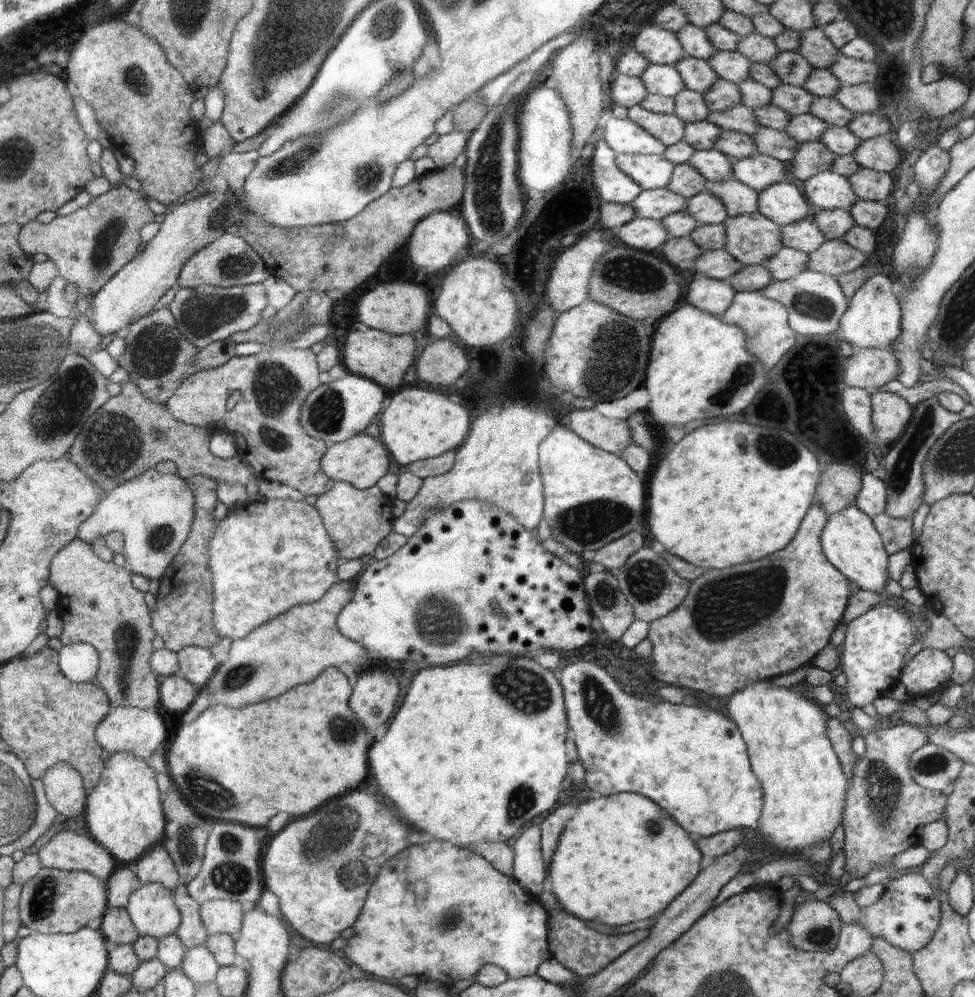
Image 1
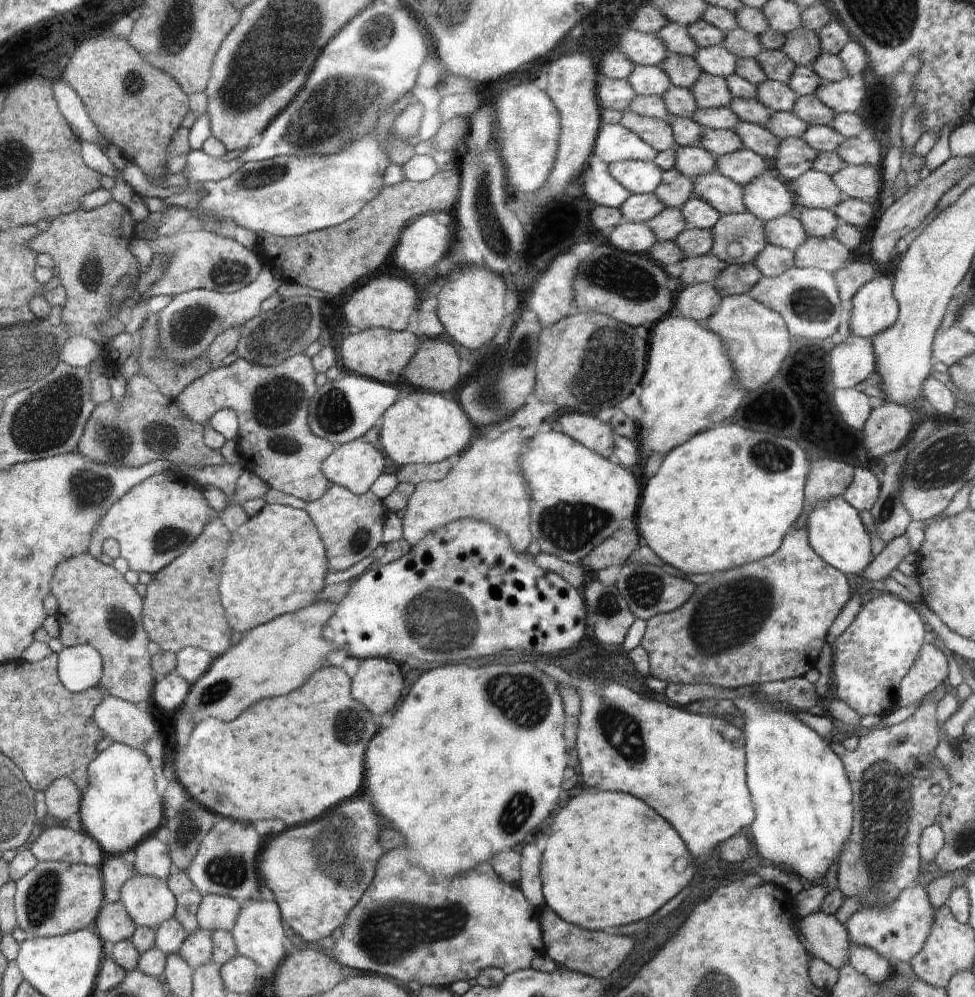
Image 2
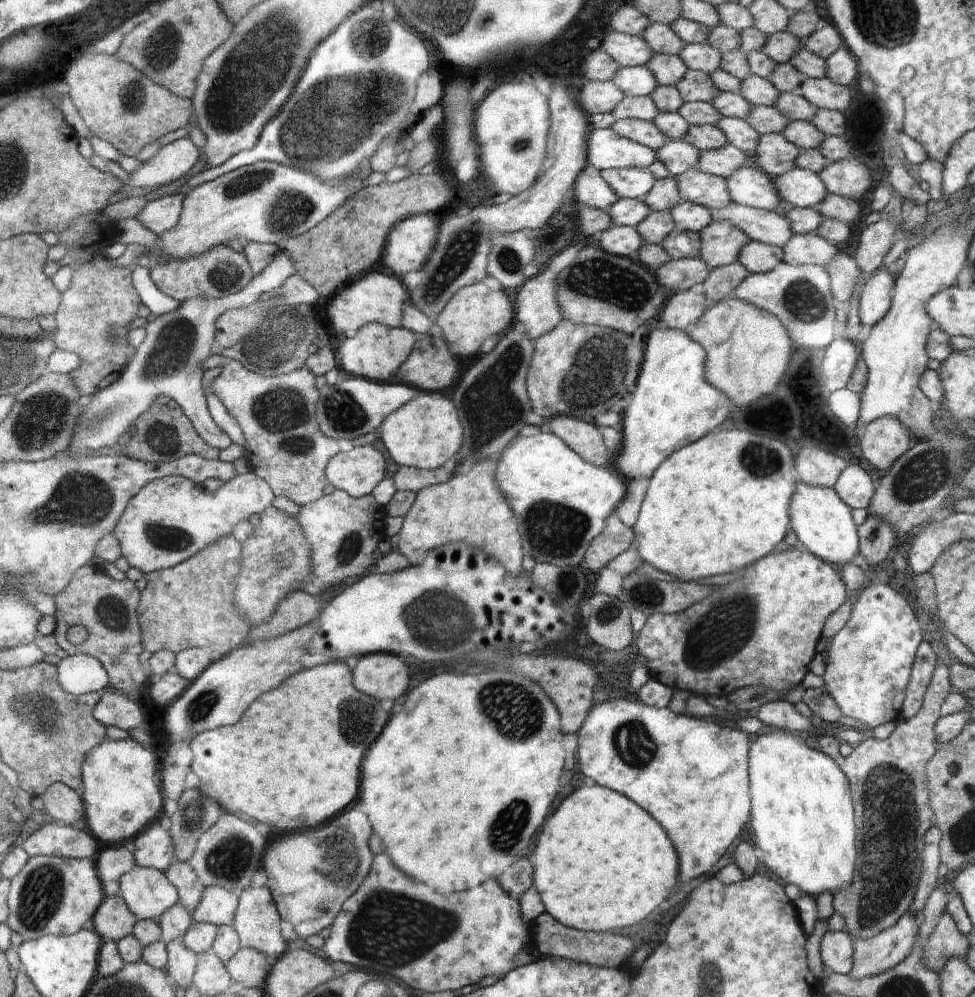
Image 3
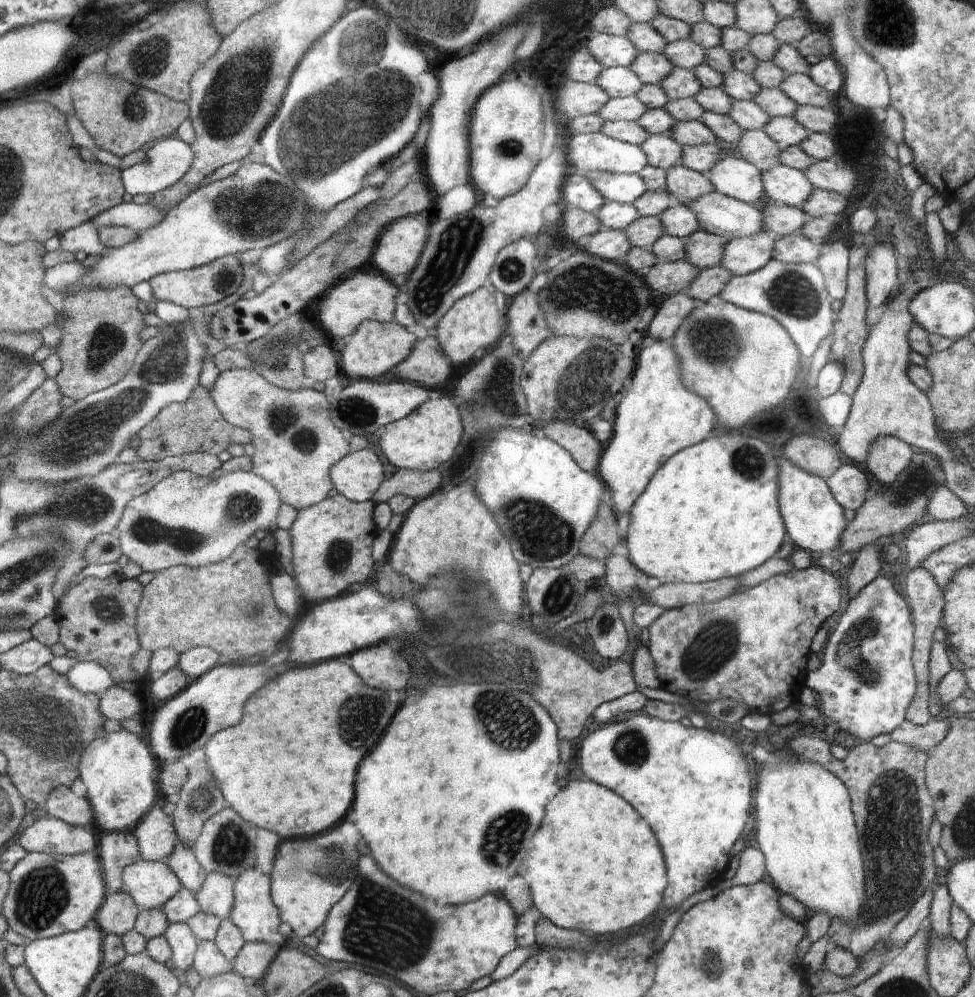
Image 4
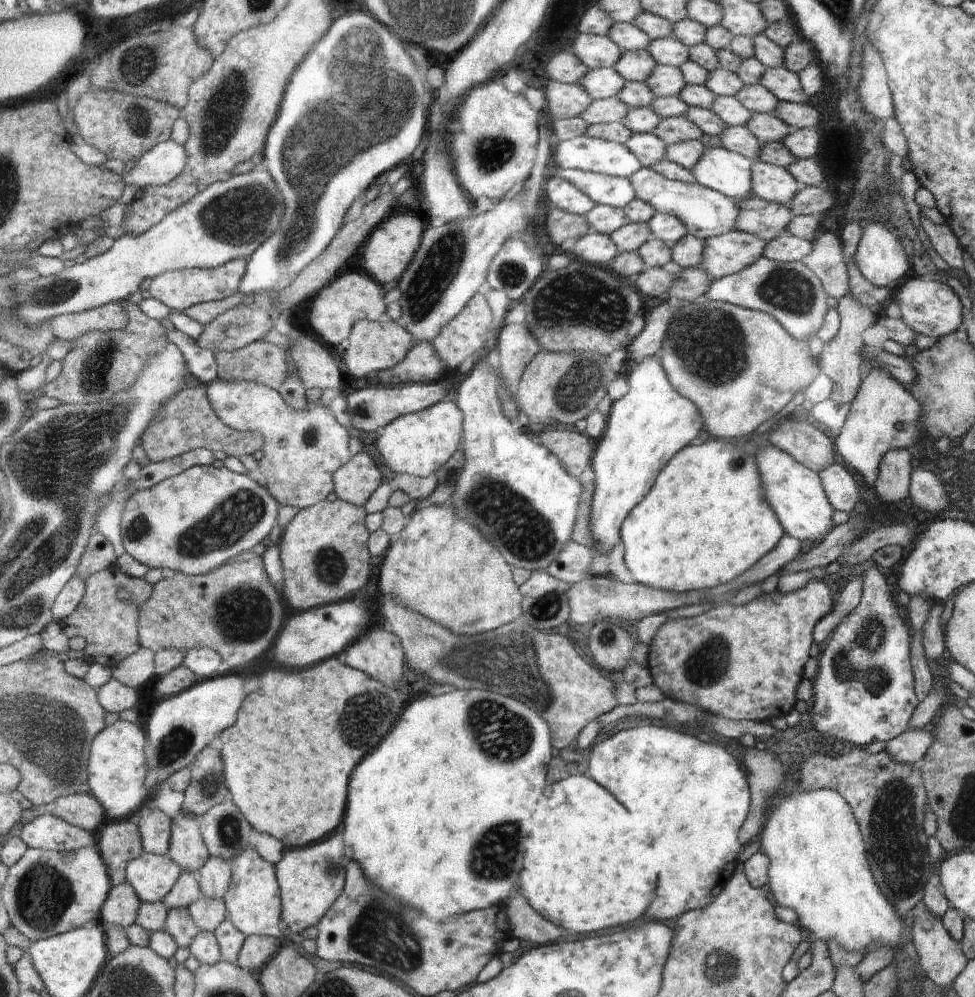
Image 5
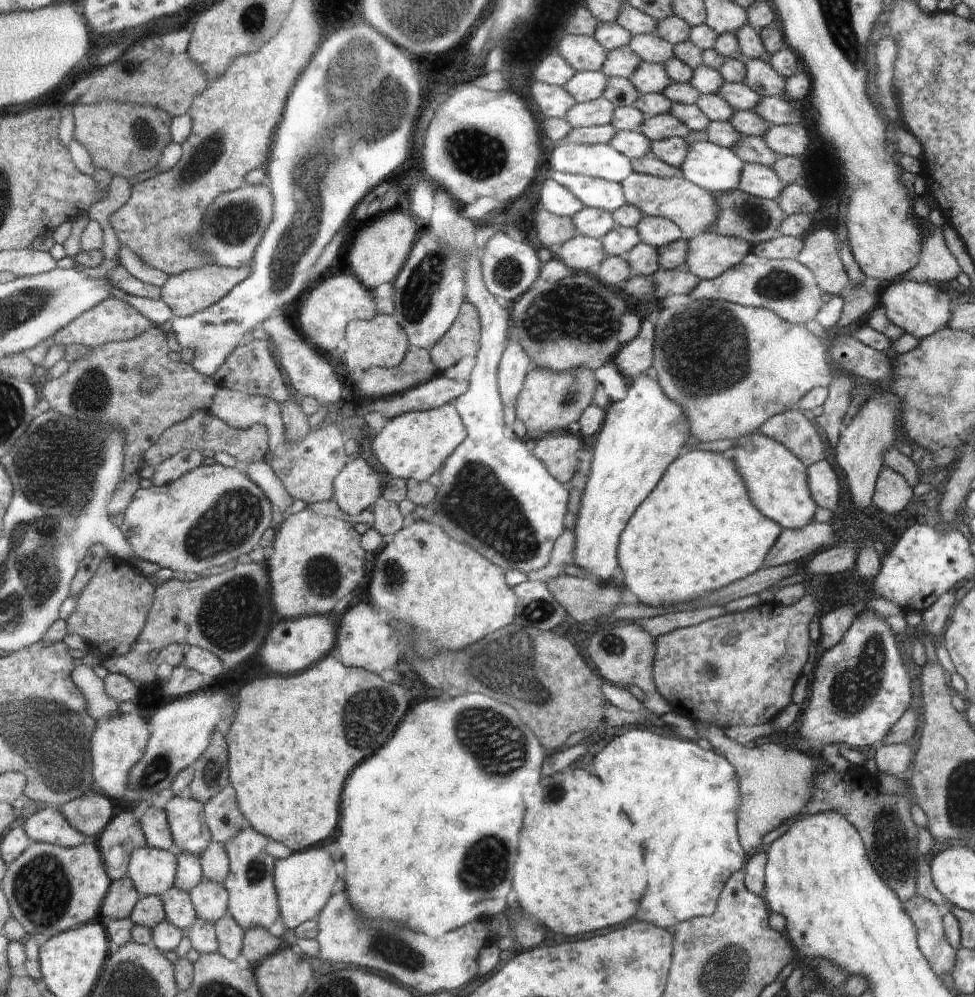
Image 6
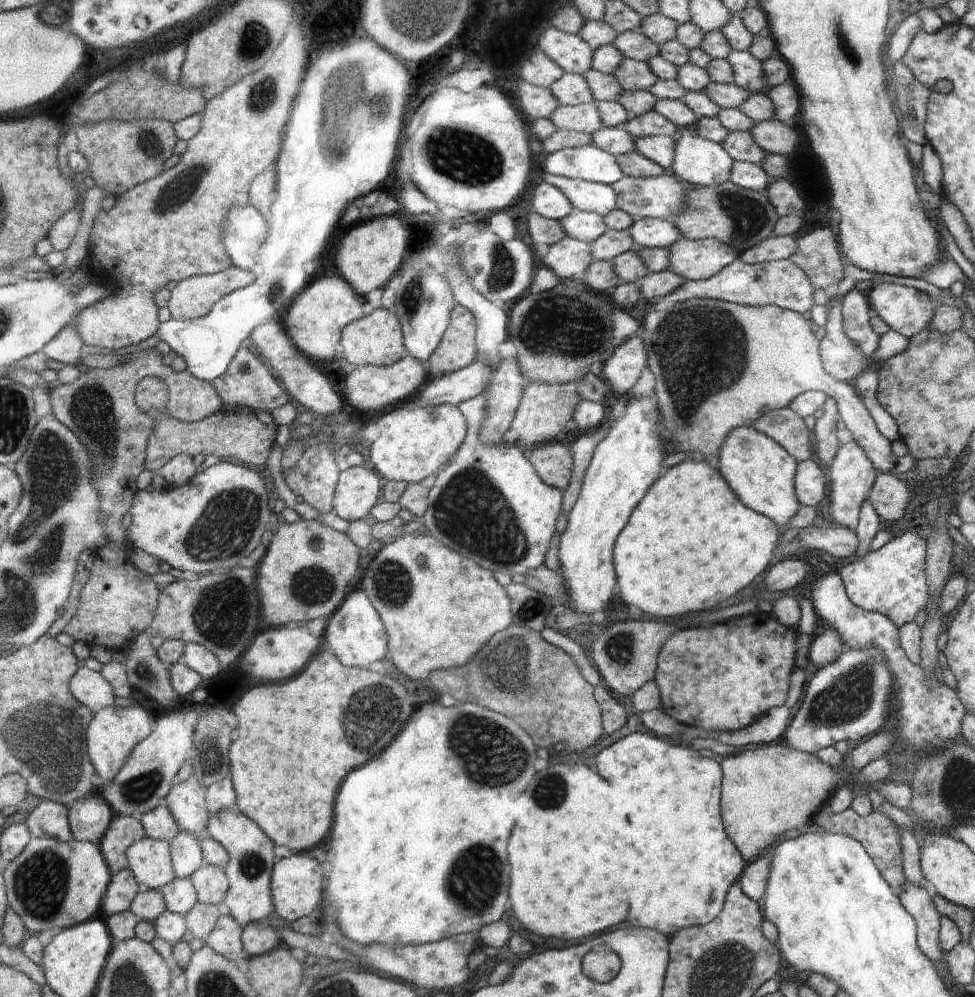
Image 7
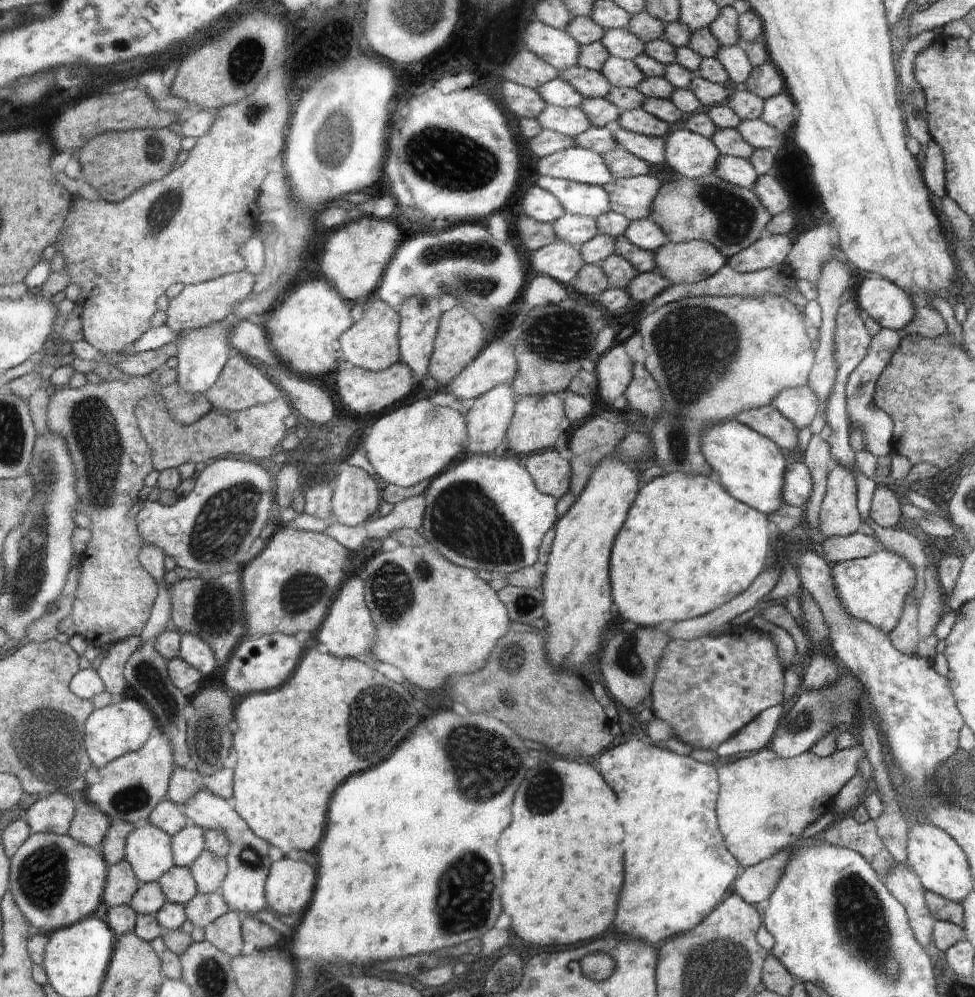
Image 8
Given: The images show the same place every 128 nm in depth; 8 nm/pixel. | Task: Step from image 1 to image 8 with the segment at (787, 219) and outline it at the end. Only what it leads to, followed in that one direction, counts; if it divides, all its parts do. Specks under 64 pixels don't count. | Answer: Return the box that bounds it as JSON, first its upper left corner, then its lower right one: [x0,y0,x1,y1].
[666,126,720,179]

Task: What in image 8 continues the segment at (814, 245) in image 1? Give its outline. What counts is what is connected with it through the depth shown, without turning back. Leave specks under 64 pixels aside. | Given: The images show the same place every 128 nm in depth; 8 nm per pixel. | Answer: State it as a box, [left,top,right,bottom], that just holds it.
[604,174,663,221]

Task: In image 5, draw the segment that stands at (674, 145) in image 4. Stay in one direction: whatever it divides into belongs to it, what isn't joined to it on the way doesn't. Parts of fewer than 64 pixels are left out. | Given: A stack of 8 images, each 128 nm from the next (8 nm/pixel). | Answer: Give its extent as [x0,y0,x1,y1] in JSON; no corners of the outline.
[625,133,668,168]

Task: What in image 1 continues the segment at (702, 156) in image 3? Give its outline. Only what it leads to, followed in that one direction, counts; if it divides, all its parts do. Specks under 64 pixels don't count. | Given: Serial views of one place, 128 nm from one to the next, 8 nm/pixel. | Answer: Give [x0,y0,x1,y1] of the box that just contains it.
[732,152,788,193]

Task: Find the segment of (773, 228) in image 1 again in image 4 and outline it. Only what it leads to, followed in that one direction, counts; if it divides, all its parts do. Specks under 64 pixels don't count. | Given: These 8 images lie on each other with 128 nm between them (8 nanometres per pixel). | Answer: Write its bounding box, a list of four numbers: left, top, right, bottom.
[683,229,727,269]

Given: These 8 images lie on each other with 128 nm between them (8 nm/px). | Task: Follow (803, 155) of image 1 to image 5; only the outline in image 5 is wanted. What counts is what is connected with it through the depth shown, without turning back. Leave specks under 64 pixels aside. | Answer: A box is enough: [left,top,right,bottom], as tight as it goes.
[720,125,762,162]

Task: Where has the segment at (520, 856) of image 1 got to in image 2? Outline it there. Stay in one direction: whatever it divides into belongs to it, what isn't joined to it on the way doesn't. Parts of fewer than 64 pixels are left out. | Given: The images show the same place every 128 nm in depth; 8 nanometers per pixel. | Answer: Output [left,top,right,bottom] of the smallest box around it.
[519,842,545,910]

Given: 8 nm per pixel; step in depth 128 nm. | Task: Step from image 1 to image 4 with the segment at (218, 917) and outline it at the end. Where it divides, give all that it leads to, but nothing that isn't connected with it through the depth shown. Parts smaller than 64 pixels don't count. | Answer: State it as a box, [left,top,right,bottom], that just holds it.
[198,874,236,919]

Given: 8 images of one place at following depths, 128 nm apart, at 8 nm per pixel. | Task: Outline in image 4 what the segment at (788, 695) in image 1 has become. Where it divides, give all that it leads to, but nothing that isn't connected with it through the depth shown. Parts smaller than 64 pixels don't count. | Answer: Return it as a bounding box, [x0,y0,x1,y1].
[752,749,866,922]

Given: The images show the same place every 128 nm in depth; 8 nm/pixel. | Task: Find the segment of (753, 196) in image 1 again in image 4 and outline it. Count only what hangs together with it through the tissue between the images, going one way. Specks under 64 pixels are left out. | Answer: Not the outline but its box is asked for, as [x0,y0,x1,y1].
[666,162,712,204]

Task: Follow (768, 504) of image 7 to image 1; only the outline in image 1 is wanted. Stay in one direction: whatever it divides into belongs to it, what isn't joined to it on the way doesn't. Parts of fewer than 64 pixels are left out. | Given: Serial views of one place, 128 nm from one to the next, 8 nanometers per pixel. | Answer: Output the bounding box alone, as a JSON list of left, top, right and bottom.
[820,504,890,594]

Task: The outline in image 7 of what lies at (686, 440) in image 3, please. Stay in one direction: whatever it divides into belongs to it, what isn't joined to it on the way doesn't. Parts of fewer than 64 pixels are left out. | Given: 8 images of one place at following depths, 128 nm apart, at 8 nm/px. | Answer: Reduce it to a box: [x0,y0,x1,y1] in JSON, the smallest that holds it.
[558,400,664,615]

